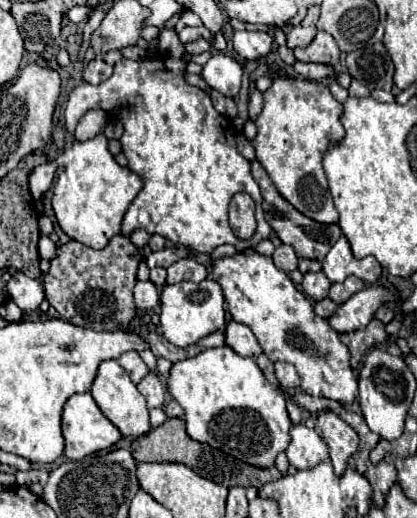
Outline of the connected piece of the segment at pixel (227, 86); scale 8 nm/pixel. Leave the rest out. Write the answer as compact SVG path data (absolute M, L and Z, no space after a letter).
M215 52L201 72L203 80L217 92L229 98L237 98L243 78L243 68L235 58L229 58L221 52Z

